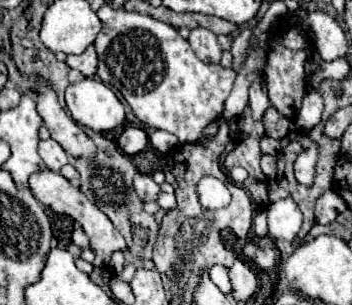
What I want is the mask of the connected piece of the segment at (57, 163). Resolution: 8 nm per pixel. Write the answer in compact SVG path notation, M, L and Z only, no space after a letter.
M47 139L47 141L39 143L39 155L41 155L45 167L51 169L51 171L59 171L65 163L69 163L69 155L53 139Z

